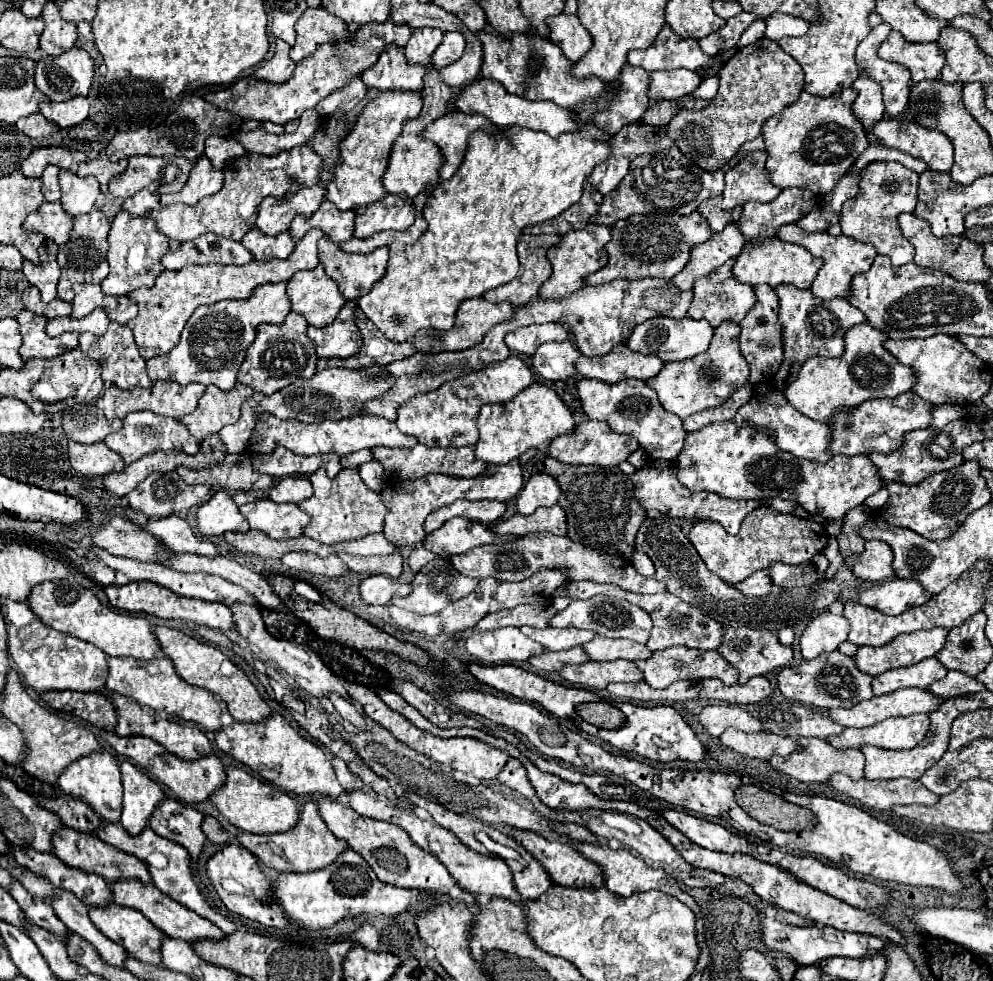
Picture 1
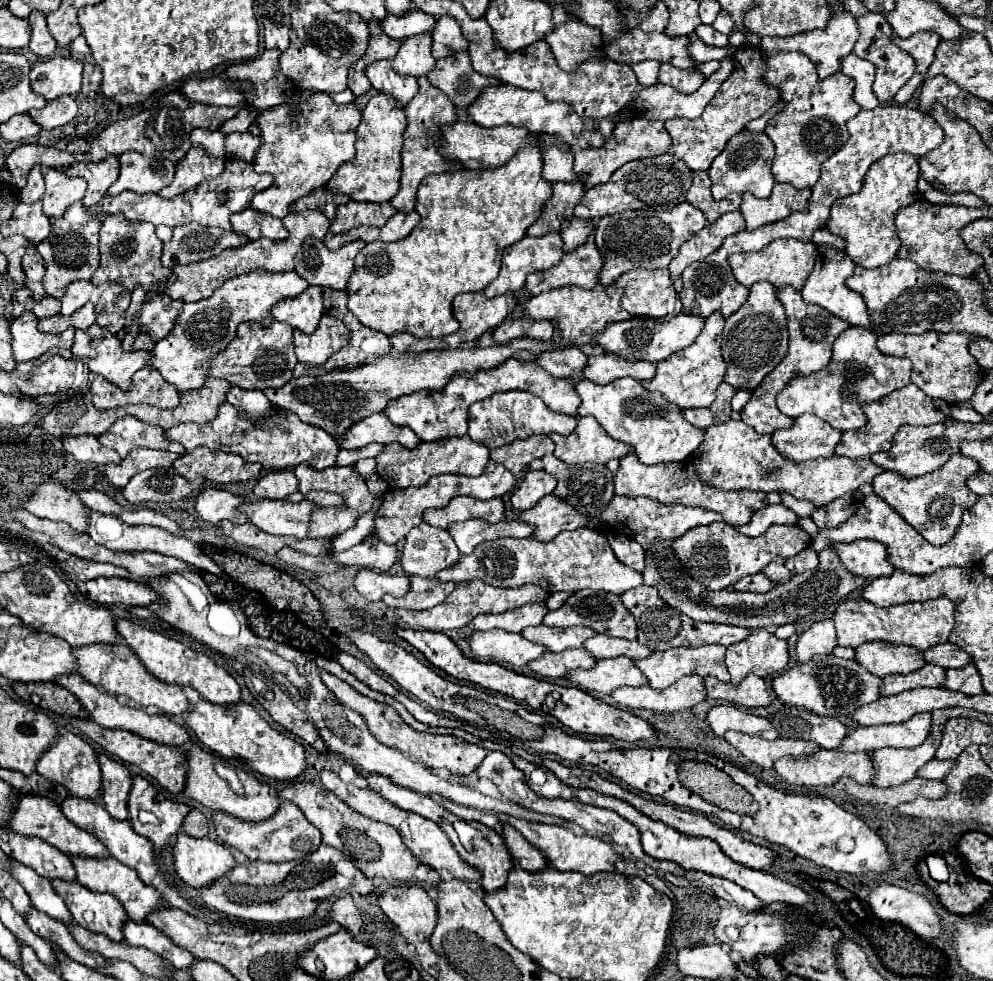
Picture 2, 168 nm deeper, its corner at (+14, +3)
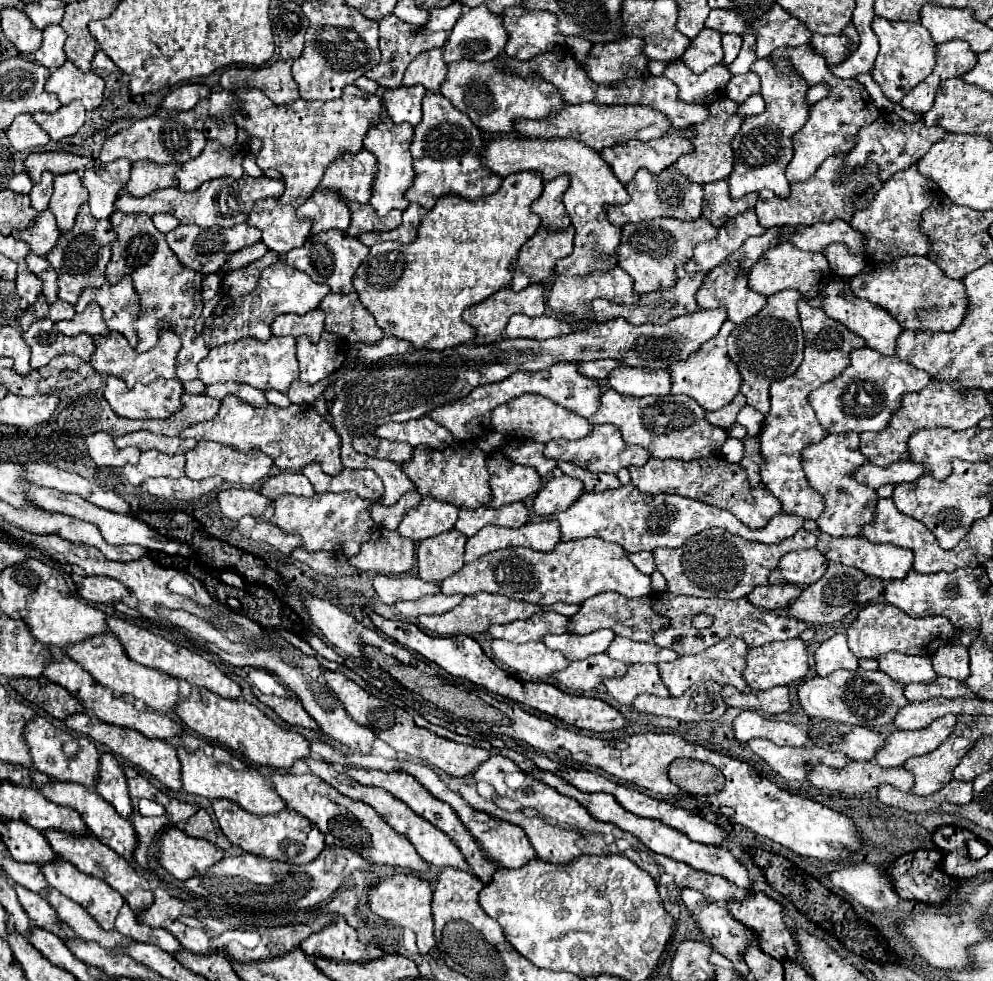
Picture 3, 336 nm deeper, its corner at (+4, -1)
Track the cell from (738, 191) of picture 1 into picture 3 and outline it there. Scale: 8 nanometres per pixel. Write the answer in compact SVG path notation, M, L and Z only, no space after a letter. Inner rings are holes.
M787 57L779 61L759 59L751 67L761 77L761 95L767 103L765 113L753 115L743 119L739 133L733 137L733 153L735 153L735 167L729 177L731 197L743 197L753 191L771 189L779 197L789 197L789 181L785 179L785 167L793 157L793 135L807 123L811 103L807 103L807 83L797 77L795 69L789 65Z

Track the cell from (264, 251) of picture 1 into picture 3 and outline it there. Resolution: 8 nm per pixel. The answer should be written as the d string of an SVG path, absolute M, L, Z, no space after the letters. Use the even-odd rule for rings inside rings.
M277 199L257 201L247 223L257 227L263 233L263 243L277 253L303 245L313 225L311 219L299 219L293 205L279 205Z

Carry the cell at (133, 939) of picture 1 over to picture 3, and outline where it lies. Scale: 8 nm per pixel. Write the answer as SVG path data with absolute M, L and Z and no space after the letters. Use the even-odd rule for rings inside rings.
M55 859L55 861L51 861L51 863L43 863L41 865L41 873L45 875L45 879L47 879L47 883L51 885L51 887L55 887L57 891L61 891L65 897L69 897L69 899L73 899L75 903L79 903L103 929L113 929L115 925L115 917L117 917L117 913L119 913L119 909L123 907L123 897L115 891L115 889L111 889L103 879L97 879L97 877L91 877L91 875L87 875L87 873L81 873L75 865L71 865L69 861L63 861L63 859Z

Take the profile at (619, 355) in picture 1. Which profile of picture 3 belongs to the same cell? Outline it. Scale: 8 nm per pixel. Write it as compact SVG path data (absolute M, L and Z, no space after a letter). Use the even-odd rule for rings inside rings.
M621 367L609 373L609 385L629 397L647 397L647 395L667 395L671 393L669 371L651 371L641 367Z

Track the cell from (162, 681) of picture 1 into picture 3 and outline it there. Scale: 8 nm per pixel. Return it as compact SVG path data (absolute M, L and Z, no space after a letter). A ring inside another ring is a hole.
M105 631L101 633L99 637L89 637L87 641L81 641L79 645L71 645L65 649L65 653L75 659L77 663L81 663L83 669L87 669L93 679L97 683L101 683L103 687L111 689L111 691L117 691L121 695L129 693L133 695L137 701L143 701L147 707L155 709L155 711L171 711L175 709L177 701L179 701L179 689L177 689L177 679L163 673L163 671L157 671L157 669L151 669L151 667L143 667L135 661L131 661L127 657L127 653L123 651L119 639Z

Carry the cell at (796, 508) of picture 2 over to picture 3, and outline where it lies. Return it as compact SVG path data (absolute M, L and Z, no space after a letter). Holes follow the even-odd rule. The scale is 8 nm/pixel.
M805 301L799 303L799 317L805 333L805 357L791 377L775 381L771 385L771 413L765 417L763 429L759 433L761 455L765 459L759 471L761 483L781 501L785 513L799 515L803 519L817 519L825 509L825 503L823 497L809 485L803 473L801 451L811 443L819 443L827 435L827 431L821 429L807 397L823 383L839 377L839 373L851 363L849 353L853 349L865 347L865 341L839 321L827 317L823 309L815 309Z

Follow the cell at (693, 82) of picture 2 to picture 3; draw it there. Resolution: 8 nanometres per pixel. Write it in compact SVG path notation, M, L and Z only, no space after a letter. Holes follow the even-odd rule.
M679 59L665 69L665 77L679 87L679 99L685 103L709 105L725 97L725 87L731 79L731 73L725 63L719 63L697 75Z

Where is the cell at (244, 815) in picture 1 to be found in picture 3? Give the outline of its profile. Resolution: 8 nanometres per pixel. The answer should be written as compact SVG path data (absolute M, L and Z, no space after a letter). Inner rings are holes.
M181 733L177 739L177 757L181 761L181 785L187 793L195 793L207 799L231 799L239 803L245 811L251 811L253 815L269 815L279 813L285 809L283 799L271 789L271 785L263 779L263 775L243 759L231 755L223 747L215 747L213 755L207 757L203 753L206 742L201 737L195 737L191 733Z

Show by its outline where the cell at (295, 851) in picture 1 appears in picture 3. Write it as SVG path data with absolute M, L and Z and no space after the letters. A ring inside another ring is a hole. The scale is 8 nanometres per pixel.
M215 799L211 803L223 835L247 853L267 859L291 861L293 865L305 865L307 861L313 861L325 847L323 833L315 825L311 825L311 821L307 821L299 813L293 813L291 809L283 809L275 815L253 815L229 799Z

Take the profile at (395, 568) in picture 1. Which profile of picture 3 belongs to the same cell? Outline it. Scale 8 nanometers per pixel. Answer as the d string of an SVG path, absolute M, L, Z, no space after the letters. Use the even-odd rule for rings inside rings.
M377 527L371 541L349 559L349 563L363 571L375 571L379 575L401 575L413 567L415 541L401 537L397 531Z

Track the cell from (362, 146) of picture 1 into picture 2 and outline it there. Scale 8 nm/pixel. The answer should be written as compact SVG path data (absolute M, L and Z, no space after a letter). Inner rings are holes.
M377 93L369 99L367 107L361 113L361 125L357 129L357 155L349 163L343 163L339 171L327 183L331 193L343 193L353 201L369 201L369 203L383 203L391 201L391 197L399 189L401 177L401 145L403 145L403 131L405 131L405 111L403 107L389 97L389 93Z

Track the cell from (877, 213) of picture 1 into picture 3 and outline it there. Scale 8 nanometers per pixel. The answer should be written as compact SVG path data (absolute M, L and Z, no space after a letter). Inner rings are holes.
M913 163L905 171L895 173L889 181L885 181L883 189L875 195L873 203L867 209L857 211L851 219L853 229L857 229L863 235L869 259L877 263L889 263L905 255L927 255L931 245L929 237L921 233L921 215L931 205L937 193L939 187L935 185L935 181L923 177L917 171L917 163Z

